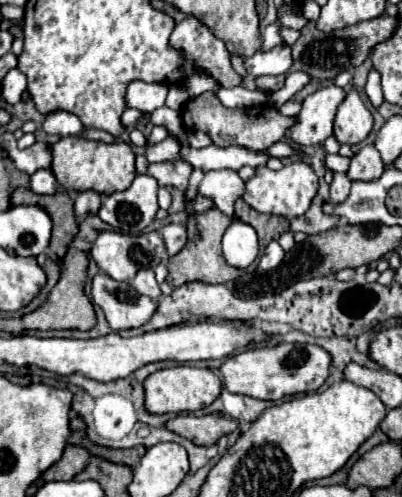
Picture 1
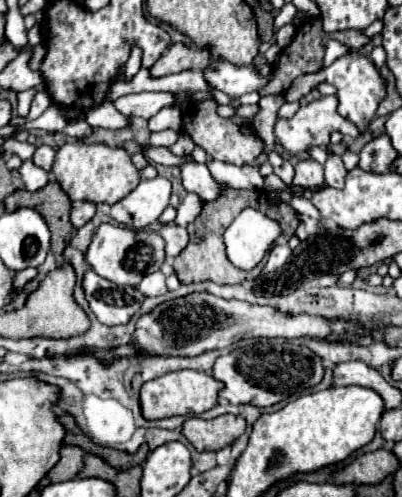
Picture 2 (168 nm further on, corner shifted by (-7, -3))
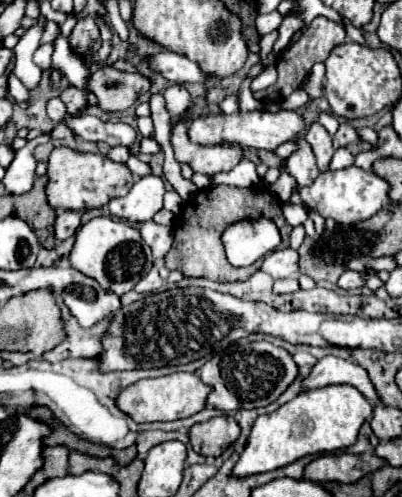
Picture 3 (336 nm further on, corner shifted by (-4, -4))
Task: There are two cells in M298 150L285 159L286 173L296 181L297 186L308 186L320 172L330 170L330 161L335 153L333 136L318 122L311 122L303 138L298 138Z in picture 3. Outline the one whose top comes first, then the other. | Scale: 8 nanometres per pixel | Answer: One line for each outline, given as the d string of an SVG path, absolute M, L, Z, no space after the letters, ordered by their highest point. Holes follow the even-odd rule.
M311 122L308 131L304 133L303 139L310 144L315 155L318 170L322 173L329 171L330 161L332 161L332 156L334 156L335 153L333 136L330 136L320 123Z
M298 138L298 150L285 159L284 166L286 173L296 181L297 186L308 186L320 175L320 170L316 165L315 155L310 144L303 138Z

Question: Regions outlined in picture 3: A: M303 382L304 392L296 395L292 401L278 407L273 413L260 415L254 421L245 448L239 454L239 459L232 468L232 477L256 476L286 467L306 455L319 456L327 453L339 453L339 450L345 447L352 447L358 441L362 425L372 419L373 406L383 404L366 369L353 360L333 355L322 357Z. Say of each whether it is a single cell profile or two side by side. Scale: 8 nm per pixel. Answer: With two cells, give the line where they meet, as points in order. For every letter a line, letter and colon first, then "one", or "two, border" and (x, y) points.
A: two, border (304, 390), (328, 384), (351, 384), (372, 406)

